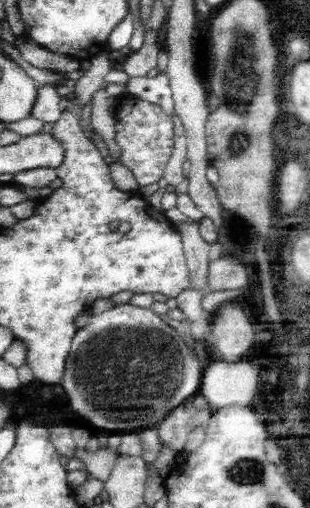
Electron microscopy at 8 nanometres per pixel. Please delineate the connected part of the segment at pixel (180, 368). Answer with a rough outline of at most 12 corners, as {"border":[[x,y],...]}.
{"border":[[150,307],[75,332],[61,384],[92,431],[135,434],[202,370]]}

